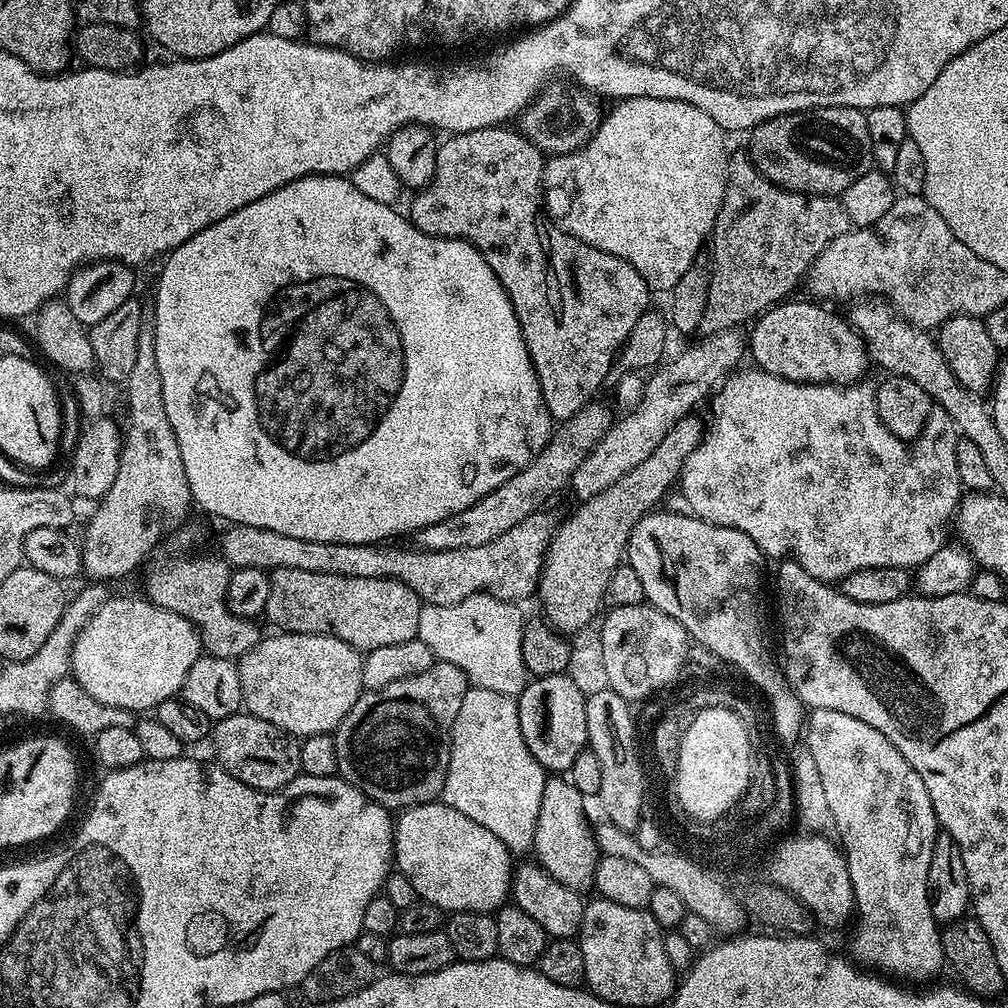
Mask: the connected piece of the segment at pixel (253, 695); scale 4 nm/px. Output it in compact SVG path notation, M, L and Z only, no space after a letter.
M280 632L265 635L260 643L240 657L243 711L262 718L292 736L335 733L342 718L365 691L362 682L362 653L333 636Z

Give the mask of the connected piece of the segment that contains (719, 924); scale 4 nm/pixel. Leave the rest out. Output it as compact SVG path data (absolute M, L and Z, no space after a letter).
M601 822L600 825L597 823L594 835L597 849L603 855L614 858L630 858L630 862L638 862L638 866L642 866L642 870L646 870L646 874L650 874L655 887L674 890L674 894L678 894L678 898L682 898L685 909L688 912L698 914L698 918L704 919L712 927L713 933L724 938L731 938L745 931L746 919L742 909L736 906L736 900L723 895L720 887L711 884L711 881L708 881L708 876L701 875L699 868L693 868L688 861L682 860L681 855L677 852L668 854L664 850L660 854L649 855L637 845L633 833L607 822Z

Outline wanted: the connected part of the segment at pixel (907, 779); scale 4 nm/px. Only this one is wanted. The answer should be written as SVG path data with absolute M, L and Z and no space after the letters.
M813 709L806 720L805 738L808 742L806 749L814 756L822 778L827 805L834 814L836 836L844 855L848 857L850 882L856 899L856 933L852 936L851 959L857 965L879 970L904 982L931 981L928 979L938 975L946 961L940 941L942 932L937 920L932 917L928 897L930 858L938 825L930 794L926 794L926 786L922 786L922 778L918 778L914 766L902 758L884 734L842 711Z

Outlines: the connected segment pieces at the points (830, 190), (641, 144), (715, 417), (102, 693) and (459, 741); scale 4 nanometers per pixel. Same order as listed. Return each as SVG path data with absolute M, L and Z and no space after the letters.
M830 106L829 108L811 108L805 112L785 112L782 116L775 116L769 120L764 120L757 124L755 128L747 133L748 145L747 151L752 157L752 161L770 182L774 182L780 188L785 188L787 192L801 192L807 196L831 196L839 197L841 192L846 190L846 186L850 186L850 182L854 182L854 178L862 178L862 174L873 171L872 147L870 146L870 130L866 130L866 118L864 112L859 108L843 108L842 106Z
M632 96L628 100L619 101L615 105L617 108L612 113L605 115L600 121L598 130L590 139L585 142L583 148L577 152L567 152L565 156L551 157L544 165L542 177L542 204L546 209L546 216L553 220L562 231L565 237L579 242L581 245L597 248L606 254L614 254L614 258L622 258L642 274L642 278L647 282L649 289L664 288L670 290L690 266L697 263L700 247L705 247L706 241L711 237L712 227L718 218L718 210L722 206L722 198L726 194L728 185L728 158L730 148L724 145L726 133L724 129L710 118L698 106L690 106L681 100L667 100L666 98L646 98L645 96Z
M751 370L729 375L713 391L710 397L712 417L706 420L704 437L700 445L684 459L680 468L678 488L684 491L684 500L689 504L691 515L718 526L730 526L734 530L742 530L760 547L765 557L788 558L797 560L814 578L825 582L840 582L844 577L854 574L860 568L895 568L915 569L924 564L934 550L938 550L946 542L944 523L951 521L960 505L962 489L958 478L958 458L956 442L958 433L954 426L954 418L939 406L933 407L920 435L911 441L910 447L904 442L888 442L892 444L872 444L872 428L868 424L860 424L860 387L855 384L799 384L781 376L771 376L768 372Z
M116 596L104 601L72 647L71 675L90 694L90 698L98 698L106 706L118 706L127 712L144 714L154 710L162 702L173 699L183 689L186 674L190 674L190 666L202 654L200 632L182 614L174 614L162 606L152 603L147 598L135 600L132 596Z
M469 687L466 698L462 698L458 718L454 718L443 803L462 810L478 826L486 826L490 834L502 838L509 852L531 853L545 779L544 767L530 754L526 738L522 738L516 700L498 694L498 690Z

